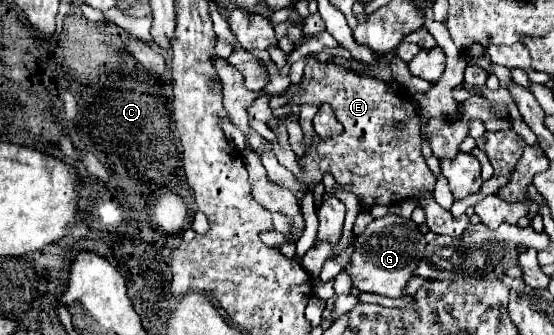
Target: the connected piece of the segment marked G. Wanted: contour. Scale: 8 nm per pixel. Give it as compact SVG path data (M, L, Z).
M388 214L376 218L356 240L356 252L346 266L350 272L354 288L360 292L374 292L388 298L402 298L406 294L406 284L414 278L414 260L424 258L426 238L420 232L420 226L412 218Z

